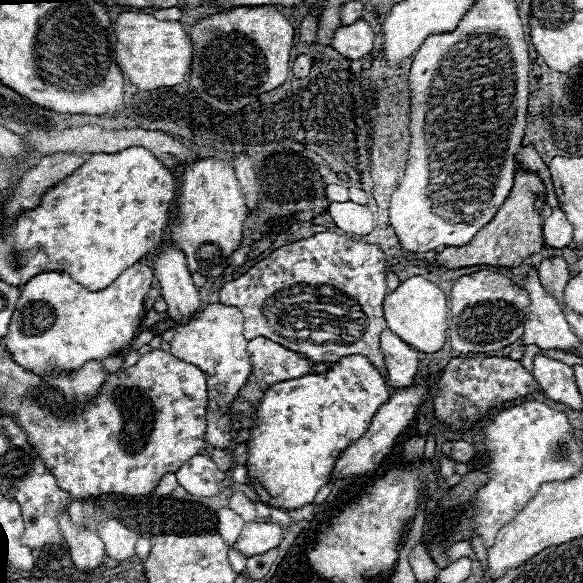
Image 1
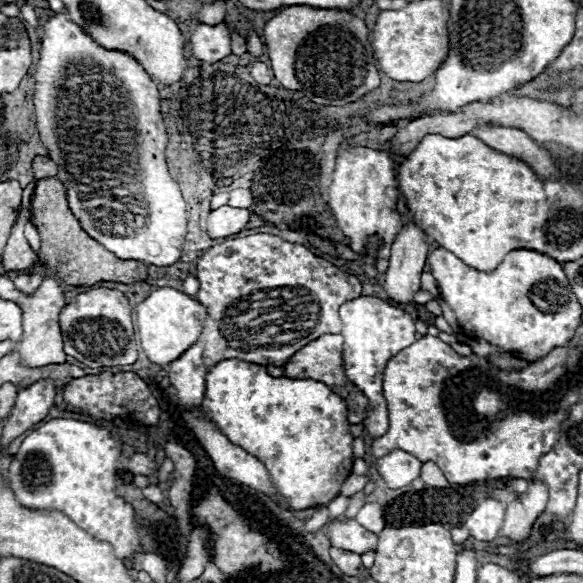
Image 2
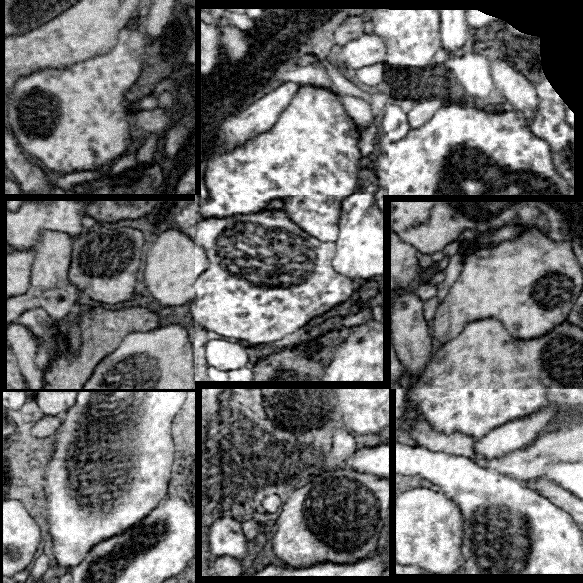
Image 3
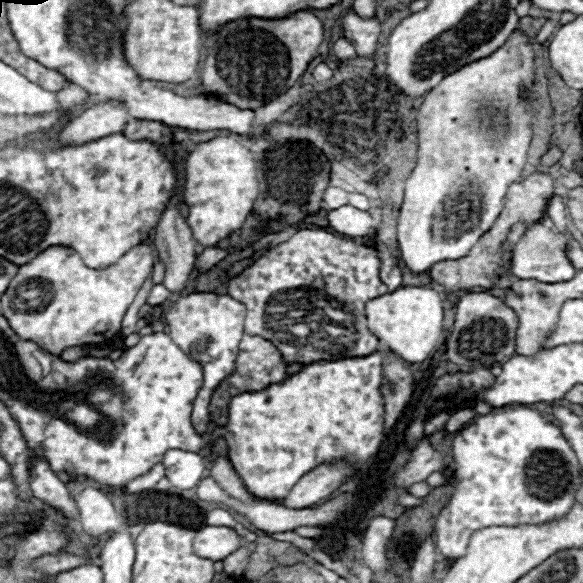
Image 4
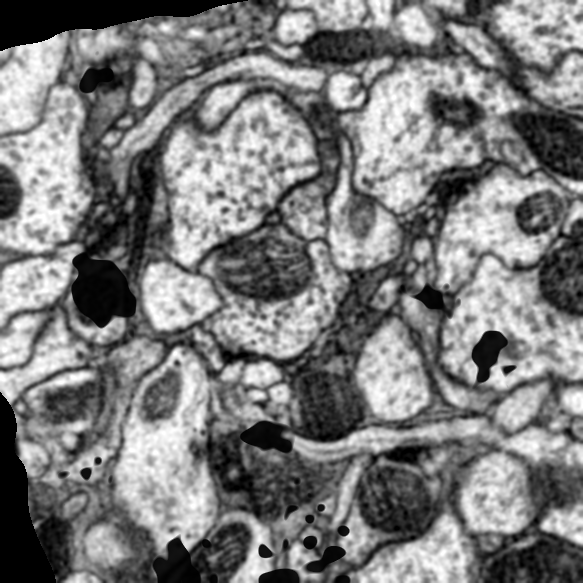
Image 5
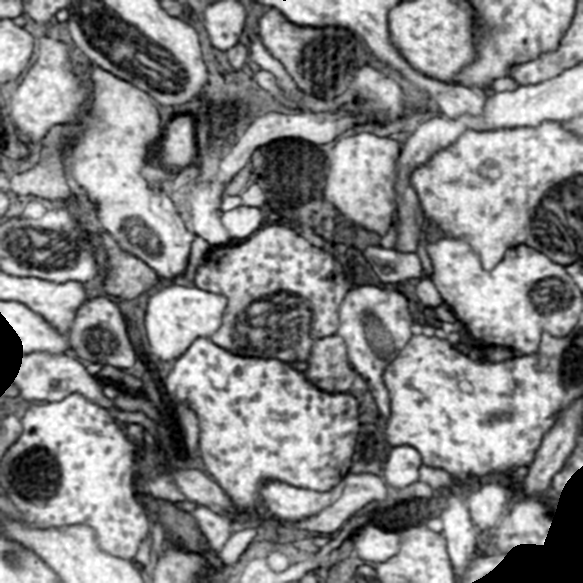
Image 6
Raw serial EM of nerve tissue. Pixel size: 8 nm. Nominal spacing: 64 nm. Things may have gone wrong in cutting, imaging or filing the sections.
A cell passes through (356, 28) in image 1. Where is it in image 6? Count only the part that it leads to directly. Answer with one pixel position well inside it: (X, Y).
(224, 20)

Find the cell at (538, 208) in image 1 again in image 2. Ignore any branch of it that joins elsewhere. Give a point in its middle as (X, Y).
(65, 248)

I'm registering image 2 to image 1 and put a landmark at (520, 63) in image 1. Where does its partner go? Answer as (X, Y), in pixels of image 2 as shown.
(43, 84)

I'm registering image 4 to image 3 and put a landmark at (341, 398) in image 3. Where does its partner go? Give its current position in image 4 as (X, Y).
(251, 177)

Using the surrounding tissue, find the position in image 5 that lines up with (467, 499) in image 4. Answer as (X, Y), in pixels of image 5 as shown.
(63, 144)

